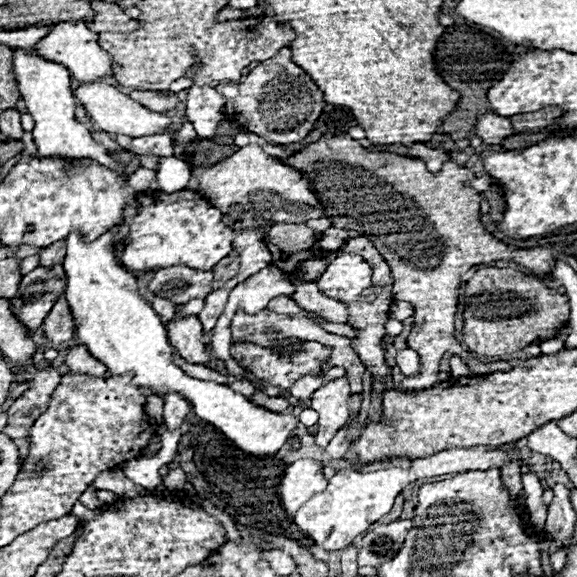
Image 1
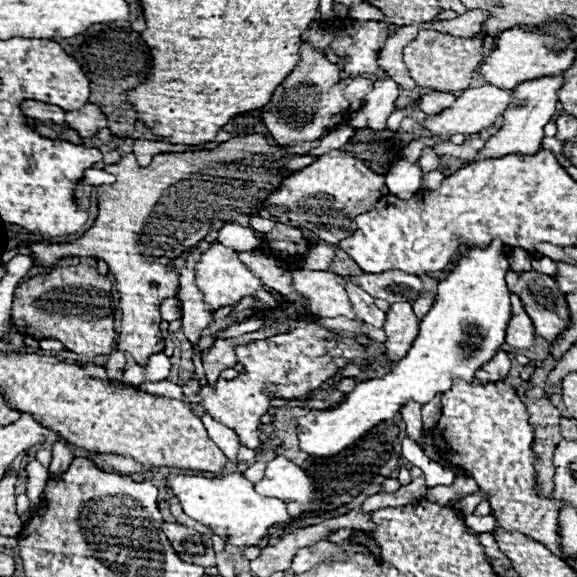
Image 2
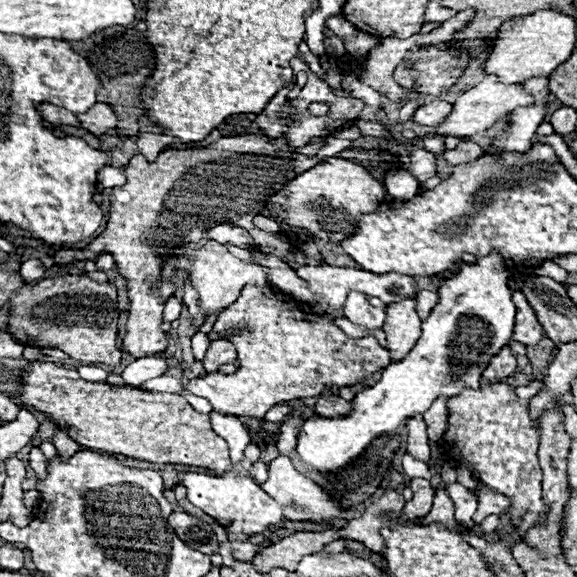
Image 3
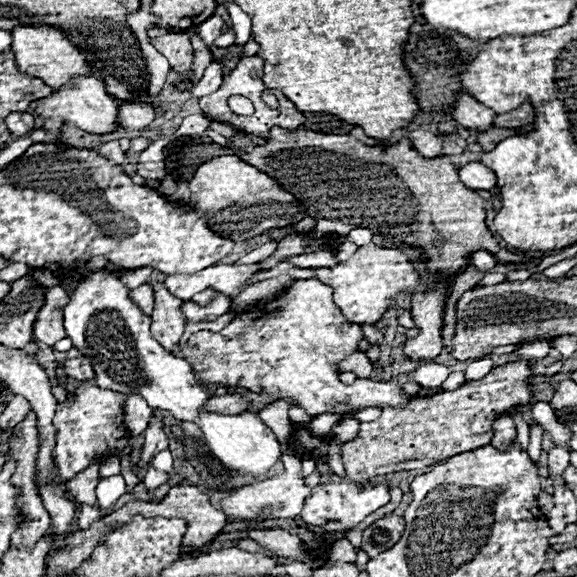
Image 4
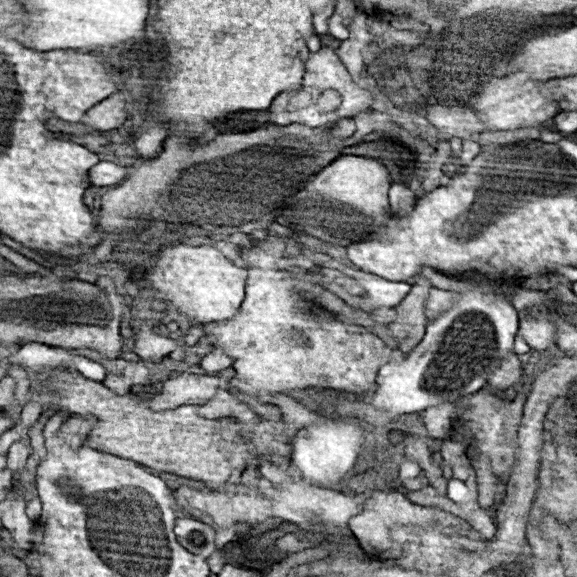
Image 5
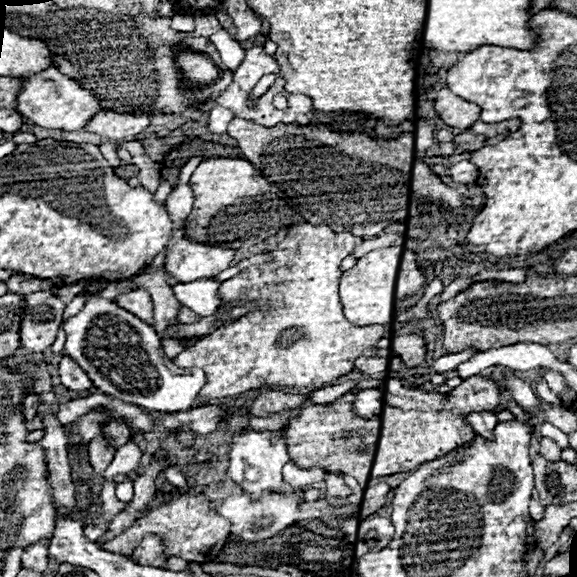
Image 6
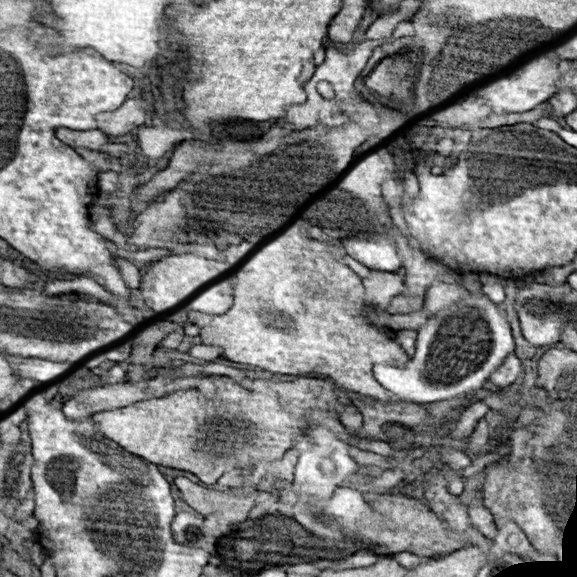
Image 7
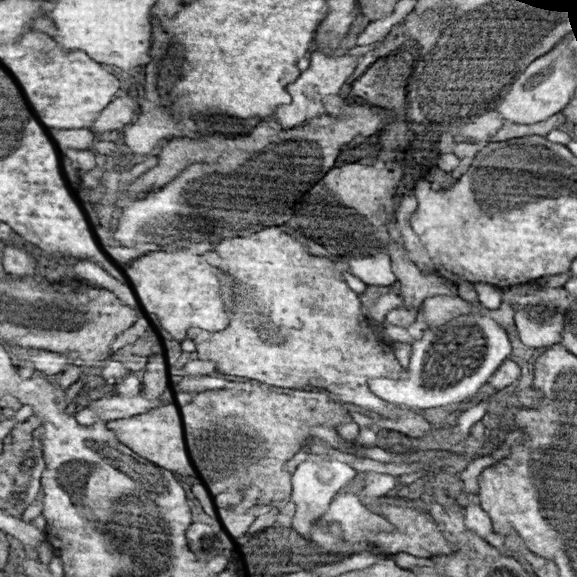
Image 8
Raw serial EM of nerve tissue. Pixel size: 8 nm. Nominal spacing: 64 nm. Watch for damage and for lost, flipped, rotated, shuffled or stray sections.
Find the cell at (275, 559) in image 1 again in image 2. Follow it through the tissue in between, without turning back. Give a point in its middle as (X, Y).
(309, 558)

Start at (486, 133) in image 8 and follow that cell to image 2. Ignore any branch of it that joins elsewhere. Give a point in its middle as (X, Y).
(431, 103)

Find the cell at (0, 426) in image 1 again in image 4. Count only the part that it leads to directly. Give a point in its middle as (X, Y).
(16, 409)

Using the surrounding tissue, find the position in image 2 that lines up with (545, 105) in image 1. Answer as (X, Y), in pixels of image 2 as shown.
(28, 96)

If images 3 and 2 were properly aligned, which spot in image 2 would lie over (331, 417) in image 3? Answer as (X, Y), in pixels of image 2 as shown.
(332, 410)

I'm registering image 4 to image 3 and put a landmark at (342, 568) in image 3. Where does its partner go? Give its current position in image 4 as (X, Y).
(234, 561)

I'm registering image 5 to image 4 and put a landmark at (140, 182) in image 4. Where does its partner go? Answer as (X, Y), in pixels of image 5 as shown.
(439, 183)

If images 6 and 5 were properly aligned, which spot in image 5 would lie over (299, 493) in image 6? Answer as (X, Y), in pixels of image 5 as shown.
(285, 492)

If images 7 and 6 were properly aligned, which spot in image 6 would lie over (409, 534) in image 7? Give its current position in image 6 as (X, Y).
(169, 541)

